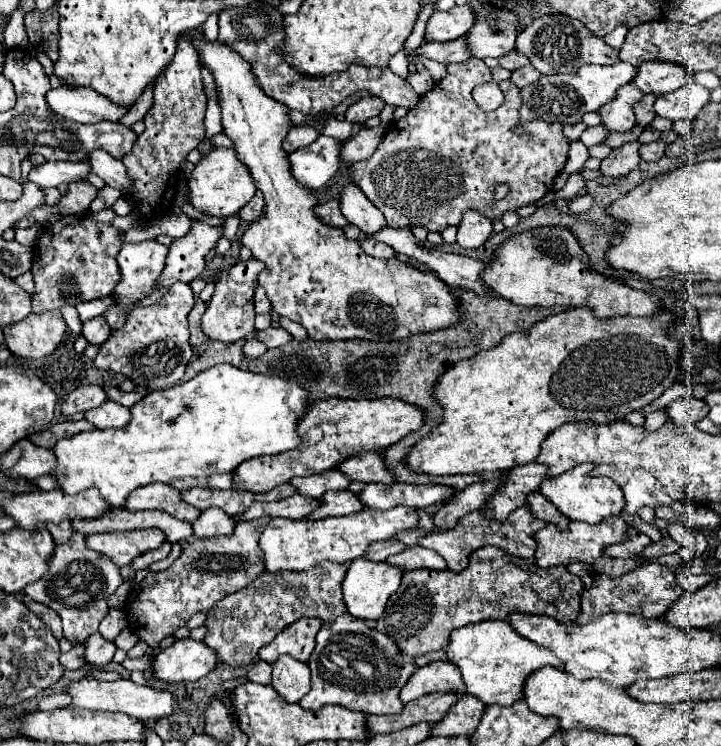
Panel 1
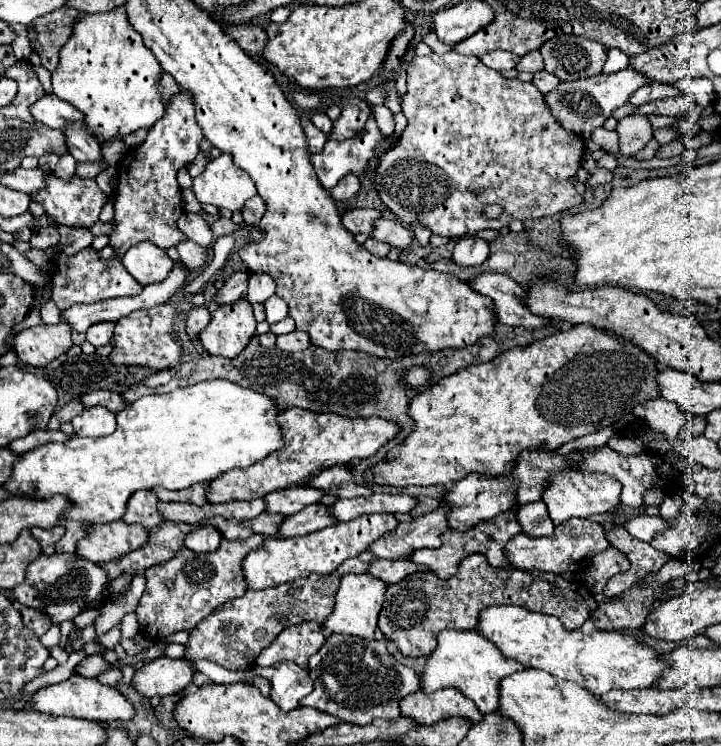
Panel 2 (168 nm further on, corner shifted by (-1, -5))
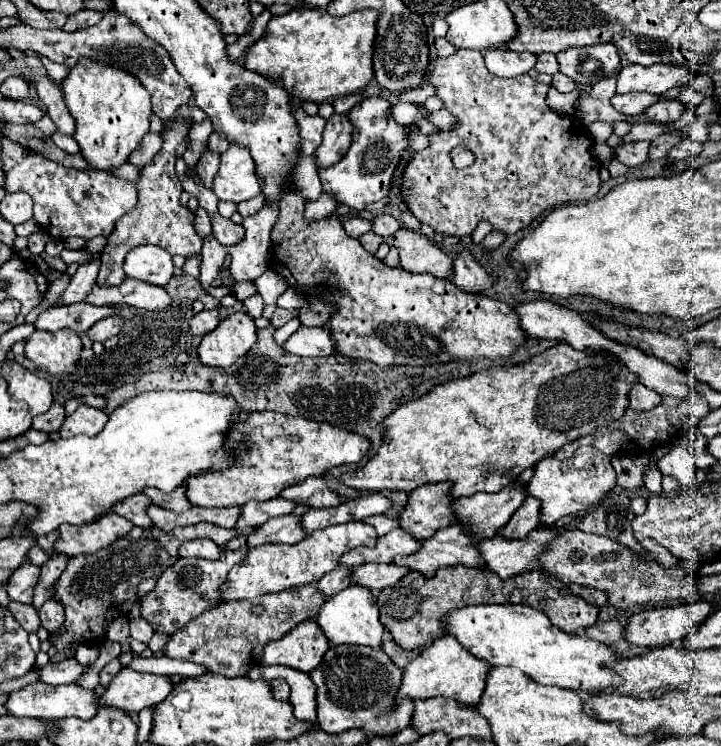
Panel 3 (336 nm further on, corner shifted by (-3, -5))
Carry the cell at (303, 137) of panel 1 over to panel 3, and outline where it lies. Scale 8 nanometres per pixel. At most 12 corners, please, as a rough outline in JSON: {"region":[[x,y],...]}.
{"region":[[295,110],[301,154],[315,158],[325,118]]}

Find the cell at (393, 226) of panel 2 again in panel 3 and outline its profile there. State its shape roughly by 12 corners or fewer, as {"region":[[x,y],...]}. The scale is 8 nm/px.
{"region":[[401,228],[401,268],[449,278],[453,258],[421,232]]}

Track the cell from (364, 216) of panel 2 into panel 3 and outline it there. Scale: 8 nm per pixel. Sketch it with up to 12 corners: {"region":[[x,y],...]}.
{"region":[[385,212],[375,214],[373,232],[385,240],[401,228],[397,218]]}

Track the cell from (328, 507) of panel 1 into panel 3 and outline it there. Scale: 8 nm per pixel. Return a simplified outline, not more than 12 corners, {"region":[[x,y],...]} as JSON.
{"region":[[277,516],[229,548],[267,542],[297,544],[307,532],[301,516]]}

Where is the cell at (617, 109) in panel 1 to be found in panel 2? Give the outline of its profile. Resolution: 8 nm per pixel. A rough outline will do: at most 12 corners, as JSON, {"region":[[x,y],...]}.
{"region":[[625,116],[617,134],[621,156],[631,158],[653,138],[647,116]]}

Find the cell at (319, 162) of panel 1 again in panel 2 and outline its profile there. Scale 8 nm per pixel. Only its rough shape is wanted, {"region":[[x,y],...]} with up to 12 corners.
{"region":[[373,114],[363,132],[327,140],[311,156],[321,186],[331,190],[347,174],[363,182],[385,136]]}

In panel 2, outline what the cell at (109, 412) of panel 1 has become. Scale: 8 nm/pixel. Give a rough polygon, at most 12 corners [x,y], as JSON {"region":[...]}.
{"region":[[85,408],[71,420],[77,436],[101,438],[115,432],[115,414]]}

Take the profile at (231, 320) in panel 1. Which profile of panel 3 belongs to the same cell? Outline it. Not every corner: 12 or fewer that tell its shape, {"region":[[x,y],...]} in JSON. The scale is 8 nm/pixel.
{"region":[[233,312],[203,336],[199,360],[227,368],[257,340],[245,312]]}

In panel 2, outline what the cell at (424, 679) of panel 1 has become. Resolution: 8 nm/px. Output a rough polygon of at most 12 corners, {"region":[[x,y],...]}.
{"region":[[459,690],[415,692],[401,702],[419,726],[443,718],[481,722],[483,714]]}

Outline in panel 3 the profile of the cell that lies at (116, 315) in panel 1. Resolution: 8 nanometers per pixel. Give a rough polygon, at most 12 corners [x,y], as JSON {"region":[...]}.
{"region":[[135,246],[125,274],[155,286],[173,276],[171,254]]}

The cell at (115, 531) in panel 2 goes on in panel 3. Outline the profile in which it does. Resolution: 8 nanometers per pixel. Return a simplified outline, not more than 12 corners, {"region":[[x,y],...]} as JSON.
{"region":[[115,512],[85,526],[61,524],[55,550],[93,554],[129,534]]}

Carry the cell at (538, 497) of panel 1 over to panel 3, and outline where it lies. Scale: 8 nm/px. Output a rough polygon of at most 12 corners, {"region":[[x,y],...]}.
{"region":[[529,496],[501,528],[505,538],[525,540],[535,530],[541,500]]}

